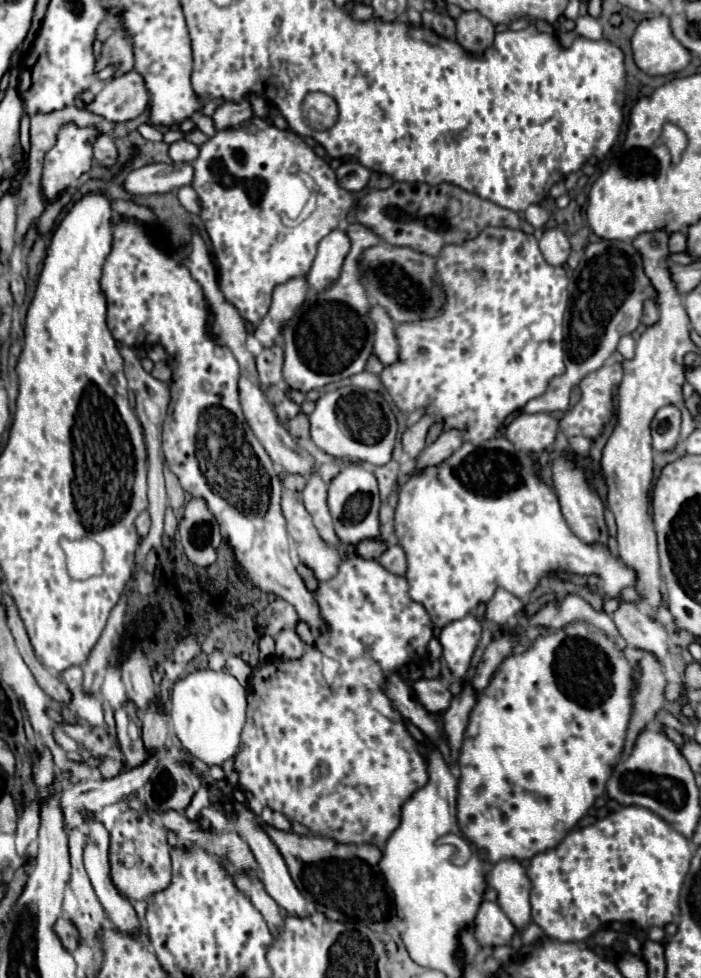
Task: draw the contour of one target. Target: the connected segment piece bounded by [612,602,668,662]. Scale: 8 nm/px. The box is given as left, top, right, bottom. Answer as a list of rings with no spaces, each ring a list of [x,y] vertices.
[[[626,602],[612,614],[612,620],[628,646],[652,652],[652,656],[664,662],[668,654],[668,634],[660,622],[652,620],[636,604]]]

